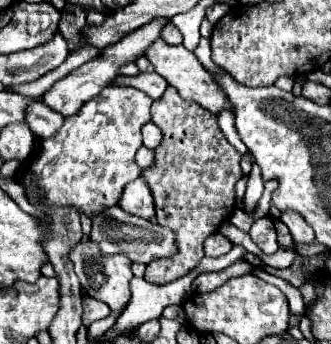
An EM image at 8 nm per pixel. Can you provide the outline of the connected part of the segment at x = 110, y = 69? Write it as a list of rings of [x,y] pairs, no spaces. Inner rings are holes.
[[[158,18],[158,30],[154,30],[150,24],[146,24],[146,26],[142,26],[140,30],[130,32],[130,34],[128,34],[126,38],[122,38],[118,44],[104,48],[100,58],[96,58],[96,60],[92,60],[92,62],[86,62],[84,66],[72,70],[68,76],[64,76],[62,80],[58,80],[48,92],[44,92],[42,102],[44,102],[46,106],[50,106],[54,112],[62,114],[62,116],[74,116],[74,114],[82,108],[84,102],[92,100],[102,88],[106,88],[106,86],[118,76],[120,66],[124,66],[124,64],[128,64],[128,62],[134,62],[140,54],[146,52],[146,48],[148,48],[156,38],[160,38],[160,30],[162,30],[162,26],[164,26],[166,22],[168,22],[168,20]]]

